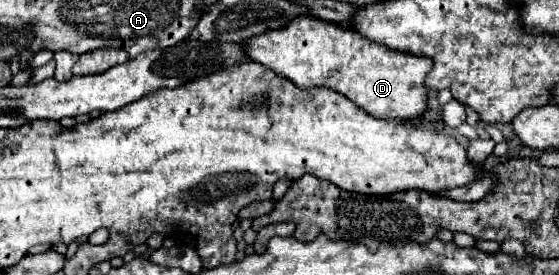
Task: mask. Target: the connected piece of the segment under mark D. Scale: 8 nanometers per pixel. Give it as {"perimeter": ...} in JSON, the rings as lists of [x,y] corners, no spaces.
{"perimeter":[[[301,16],[287,28],[249,38],[247,54],[301,88],[327,86],[341,92],[375,118],[413,122],[427,110],[425,76],[433,68],[431,58],[391,50],[335,22]]]}

